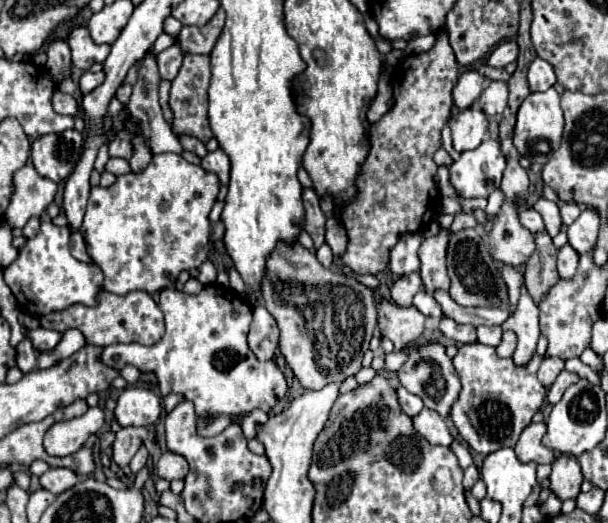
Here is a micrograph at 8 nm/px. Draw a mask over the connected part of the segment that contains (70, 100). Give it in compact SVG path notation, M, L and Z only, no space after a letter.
M56 91L56 93L54 93L52 105L54 105L54 111L60 113L60 115L76 117L76 115L80 113L80 103L78 103L72 95L66 95L66 93L62 93L62 91Z

